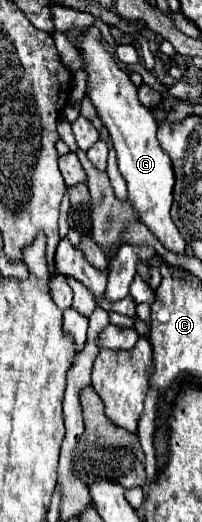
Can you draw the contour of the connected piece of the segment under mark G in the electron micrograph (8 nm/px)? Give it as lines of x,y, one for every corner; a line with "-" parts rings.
90,26
82,38
80,52
86,62
88,72
88,96
94,102
98,116
112,136
112,144
118,154
118,166
122,176
128,182
128,198
134,210
140,214
142,222
156,234
156,238
174,252
184,252
186,242
178,234
172,218
172,188
174,188
174,170
170,156
162,150
156,138
158,124
148,108
144,108
138,100
138,88
130,82
128,74
118,66
116,58
104,50
100,44
98,28

